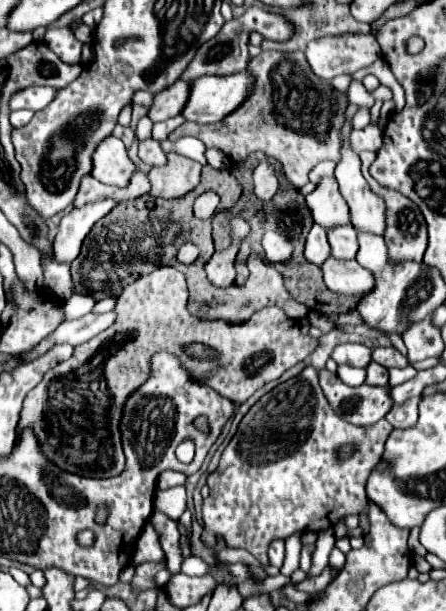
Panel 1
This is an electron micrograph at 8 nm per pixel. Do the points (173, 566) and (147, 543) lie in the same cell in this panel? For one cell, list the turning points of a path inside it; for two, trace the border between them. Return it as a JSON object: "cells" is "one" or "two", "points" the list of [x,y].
{"cells":"two","points":[[148,522],[151,522],[151,525],[157,532],[159,543],[161,543],[167,558],[165,564]]}

